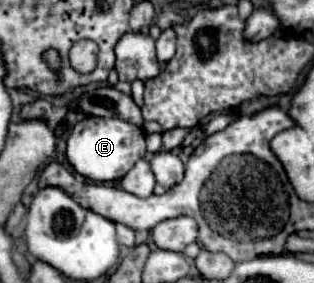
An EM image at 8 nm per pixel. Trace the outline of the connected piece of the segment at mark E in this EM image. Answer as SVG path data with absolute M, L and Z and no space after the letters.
M85 117L69 129L67 159L77 173L81 173L91 181L121 179L143 157L145 157L145 133L141 127L129 121Z

